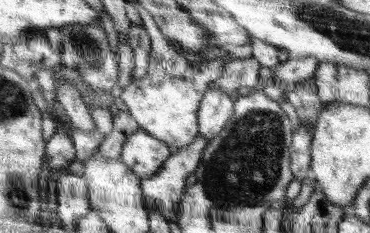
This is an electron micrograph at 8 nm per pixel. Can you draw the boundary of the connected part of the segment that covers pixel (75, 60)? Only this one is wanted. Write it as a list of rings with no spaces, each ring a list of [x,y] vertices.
[[[63,25],[63,27],[47,28],[45,35],[52,51],[59,55],[61,64],[76,69],[83,81],[95,93],[111,93],[113,85],[119,79],[119,65],[115,53],[109,47],[107,35],[101,25]]]

